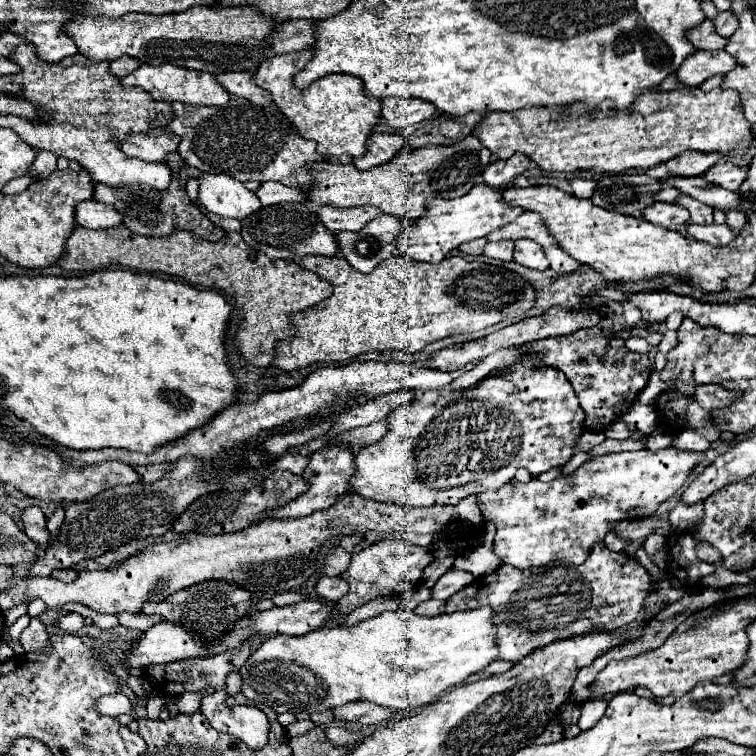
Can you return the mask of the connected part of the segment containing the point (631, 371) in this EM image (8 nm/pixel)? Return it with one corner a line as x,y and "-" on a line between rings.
576,332
572,336
548,338
548,340
540,340
530,346
524,346
522,352
524,356
520,362
496,368
490,372
490,376
494,376
494,372
512,372
522,364
546,364
562,370
570,380
570,384
574,386
580,406
584,410
586,418
582,422
582,428
590,432
600,432
608,424
618,420
626,412
626,408
636,400
638,392
646,386
650,376
650,364
646,354
630,352
628,348
616,350
608,344
608,338
604,334

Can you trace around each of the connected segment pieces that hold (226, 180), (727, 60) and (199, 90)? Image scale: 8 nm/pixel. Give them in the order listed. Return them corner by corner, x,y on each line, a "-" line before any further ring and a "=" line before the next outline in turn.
218,174
198,176
200,204
218,216
242,220
260,208
260,200
240,180
=
696,50
694,56
684,60
676,74
678,80
686,86
700,86
706,78
714,74
726,74
730,70
734,70
734,58
724,50
=
142,64
120,82
124,86
142,86
154,100
164,100
164,102
180,100
196,106
226,106
230,102
230,94
222,88
222,84
218,84
218,80
212,74
190,70
190,68
178,68
174,64
162,64
162,66

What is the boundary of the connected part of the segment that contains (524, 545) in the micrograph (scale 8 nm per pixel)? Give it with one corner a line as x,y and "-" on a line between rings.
648,448
644,450
638,450
638,452
614,452
614,454
604,454
604,456
594,456
590,458
588,462
584,462
576,472
568,474
568,476
558,476
556,480
552,482
540,482
540,480
530,480
528,484
522,484
522,482
508,482
504,484
502,488
498,490
486,490
486,492
480,492
476,494
478,502
480,502
480,512
482,512
482,520
484,522
492,522
496,526
496,536
494,536
494,554
502,560
502,564
512,564
520,570
526,570
526,568
538,568
538,566
546,566
548,562
554,562
554,560
564,560
564,562
570,562
570,564
582,564
586,560
586,556
590,556
592,552
592,546
602,542
604,536
612,530
612,524
614,522
620,522
620,520
628,520
628,518
648,518
656,512
656,508
668,500
670,496
674,496
676,490
680,490
684,486
684,482
688,480
688,474
690,470
704,458
702,452
684,452
684,450
676,450
676,448
664,448
664,450
658,450
658,452
652,452

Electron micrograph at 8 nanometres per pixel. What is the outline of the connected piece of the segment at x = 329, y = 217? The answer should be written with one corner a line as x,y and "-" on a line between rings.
326,204
318,210
320,222
332,232
340,232
340,230
354,230
356,232
356,230
364,228
368,222
372,222
378,216
382,216
382,212
374,206
334,208
334,206

